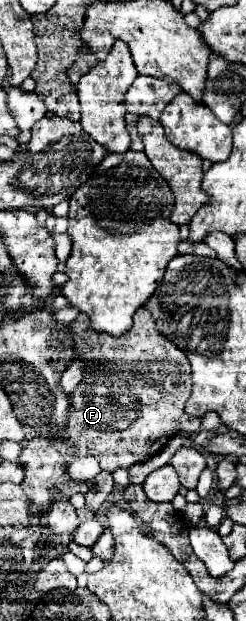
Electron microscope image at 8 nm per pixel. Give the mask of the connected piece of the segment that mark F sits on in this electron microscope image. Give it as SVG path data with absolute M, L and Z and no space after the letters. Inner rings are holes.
M146 308L136 312L132 330L118 338L92 332L88 324L86 314L78 314L70 324L72 340L76 342L72 360L80 360L86 366L82 382L70 394L66 434L36 436L19 456L25 470L22 488L30 498L30 510L34 514L50 508L50 500L54 498L52 486L58 486L58 494L66 498L88 491L85 483L74 481L67 474L72 456L94 456L102 470L114 472L116 468L130 468L152 458L176 432L198 432L202 424L200 418L184 412L184 404L192 392L192 380L176 370L176 356L186 354L166 336L162 338ZM146 348L154 348L156 352L148 356Z

